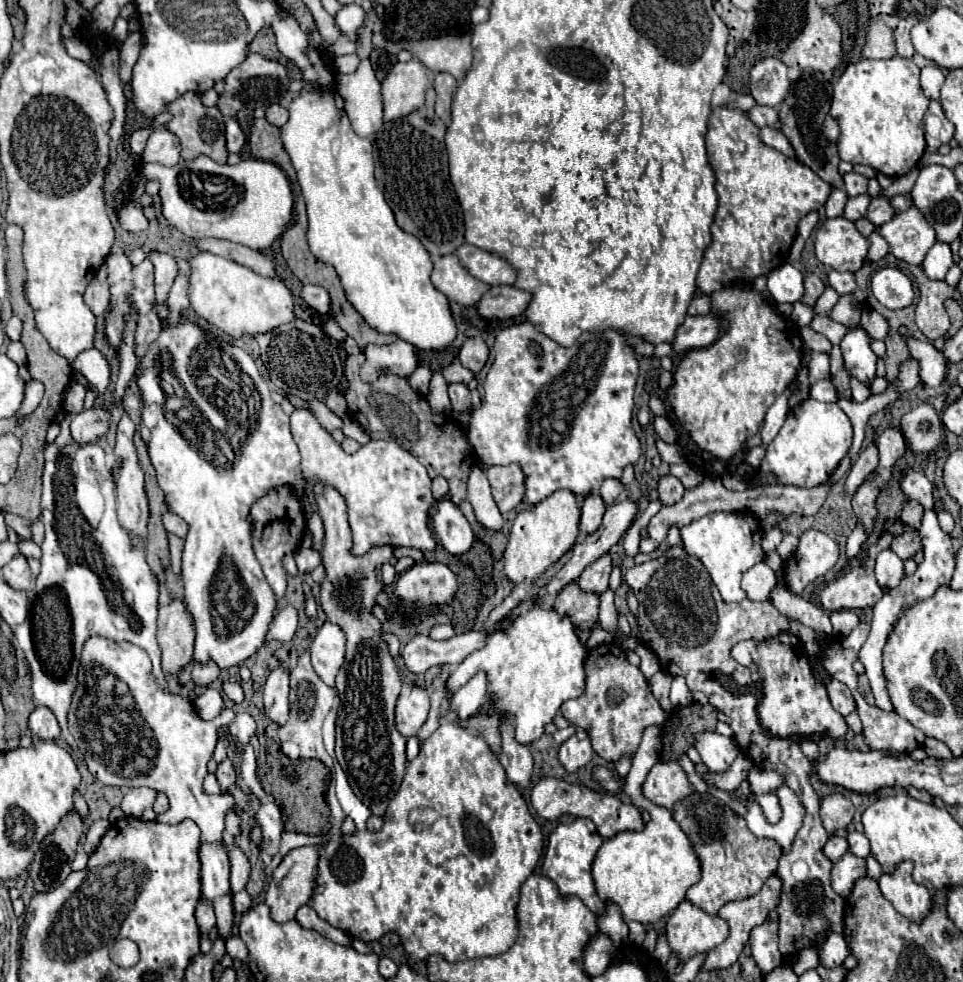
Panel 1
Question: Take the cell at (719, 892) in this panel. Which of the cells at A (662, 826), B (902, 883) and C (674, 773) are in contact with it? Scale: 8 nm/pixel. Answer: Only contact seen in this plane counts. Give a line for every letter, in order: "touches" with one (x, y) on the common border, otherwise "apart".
A: touches (692, 848)
B: apart
C: touches (681, 798)

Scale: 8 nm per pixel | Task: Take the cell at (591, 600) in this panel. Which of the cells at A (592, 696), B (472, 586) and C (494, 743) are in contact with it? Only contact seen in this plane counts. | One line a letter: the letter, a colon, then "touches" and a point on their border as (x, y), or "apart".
A: apart
B: apart
C: touches (566, 615)

